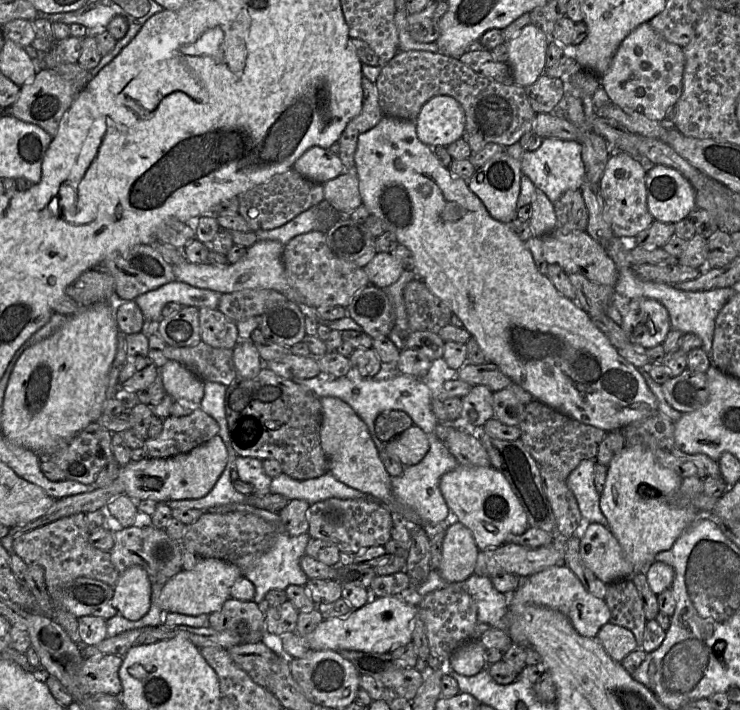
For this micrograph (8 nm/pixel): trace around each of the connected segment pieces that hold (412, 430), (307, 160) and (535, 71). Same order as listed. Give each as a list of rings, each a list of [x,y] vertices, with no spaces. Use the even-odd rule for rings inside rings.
[[[415,424],[386,443],[385,451],[405,467],[419,463],[429,450],[425,432]]]
[[[317,146],[309,148],[298,158],[293,168],[304,177],[321,184],[344,172],[343,163],[337,154]]]
[[[528,24],[505,43],[513,82],[522,87],[535,83],[546,69],[549,44],[546,34],[537,26]]]

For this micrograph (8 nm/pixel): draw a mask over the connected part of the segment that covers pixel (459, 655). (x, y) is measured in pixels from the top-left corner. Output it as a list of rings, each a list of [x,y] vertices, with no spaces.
[[[469,640],[461,644],[450,657],[450,668],[461,675],[473,676],[488,668],[487,648],[478,640]]]

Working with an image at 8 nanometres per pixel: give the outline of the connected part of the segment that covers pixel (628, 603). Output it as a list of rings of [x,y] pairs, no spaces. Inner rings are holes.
[[[630,579],[607,585],[604,601],[611,612],[609,623],[630,630],[636,637],[638,647],[641,648],[648,620],[638,589]]]

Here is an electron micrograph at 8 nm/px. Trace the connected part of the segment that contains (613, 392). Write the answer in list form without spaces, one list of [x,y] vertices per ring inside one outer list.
[[[384,116],[375,127],[358,137],[354,160],[362,203],[370,214],[381,221],[385,231],[392,232],[398,243],[406,246],[412,252],[417,277],[426,284],[432,294],[447,304],[453,314],[461,320],[462,326],[476,339],[487,362],[497,365],[506,376],[528,391],[535,400],[579,422],[606,432],[620,430],[635,421],[659,412],[658,400],[649,389],[642,370],[624,359],[605,334],[595,326],[591,317],[573,300],[562,295],[549,278],[539,272],[531,252],[525,242],[514,232],[512,226],[509,223],[495,220],[482,201],[469,189],[467,180],[454,176],[449,168],[441,165],[432,148],[419,140],[413,121]]]

